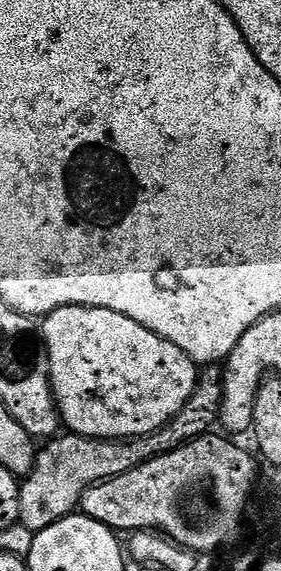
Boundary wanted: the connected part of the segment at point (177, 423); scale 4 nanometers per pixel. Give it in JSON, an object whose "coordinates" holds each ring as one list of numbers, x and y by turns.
{"coordinates":[[208,370,196,381,196,392,188,399,186,406,170,423,145,436,134,436,131,440,95,440,89,436,60,434,49,439,48,444,39,449,36,461,28,475,19,481,20,518,18,523,28,527,33,533,41,532,54,522,73,515,79,509,80,499,88,488,104,480,113,480,155,456,161,456,180,448,209,431,211,424,217,423,220,403,224,393,222,376,219,371]]}

